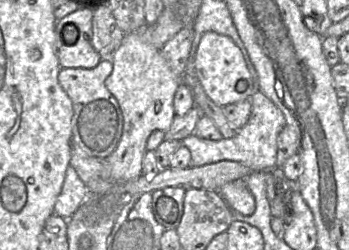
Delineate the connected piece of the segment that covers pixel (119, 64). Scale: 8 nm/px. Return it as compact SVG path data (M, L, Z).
M140 31L125 34L111 62L112 72L105 80L105 86L120 106L123 132L117 147L105 161L112 179L117 183L126 183L142 175L142 161L150 134L155 130L169 130L175 116L174 95L182 82L169 68L161 50L140 38Z

